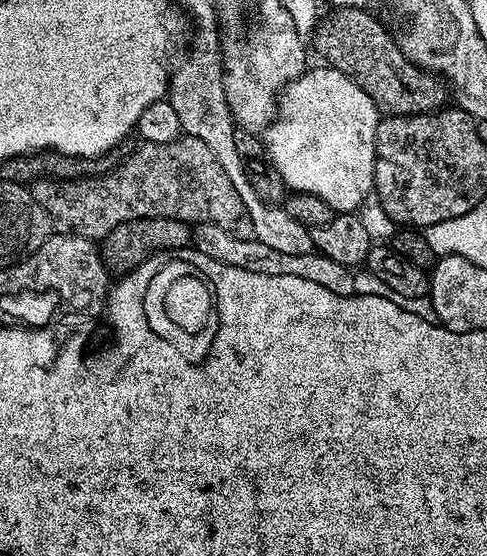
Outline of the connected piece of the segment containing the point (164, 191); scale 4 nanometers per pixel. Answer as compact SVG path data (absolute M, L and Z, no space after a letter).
M181 136L170 143L150 143L143 141L135 154L130 154L115 170L107 174L98 174L95 178L82 178L79 182L41 182L35 181L32 186L34 199L48 212L50 225L59 234L84 236L101 240L125 222L137 218L171 218L187 224L207 222L224 228L237 238L253 238L252 216L248 216L248 208L244 200L236 192L232 180L220 166L220 160L212 156L208 144L189 136Z

